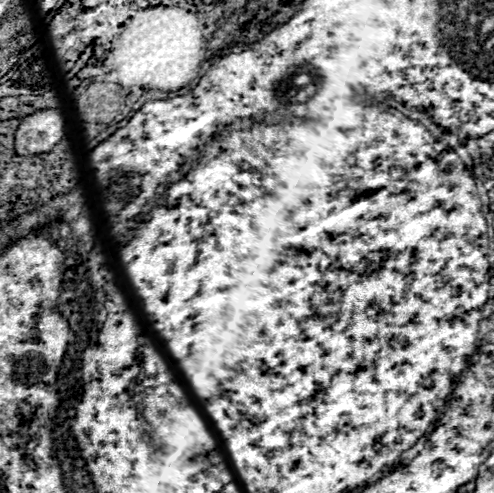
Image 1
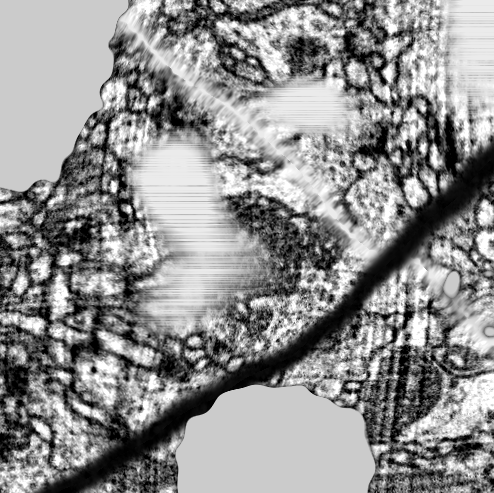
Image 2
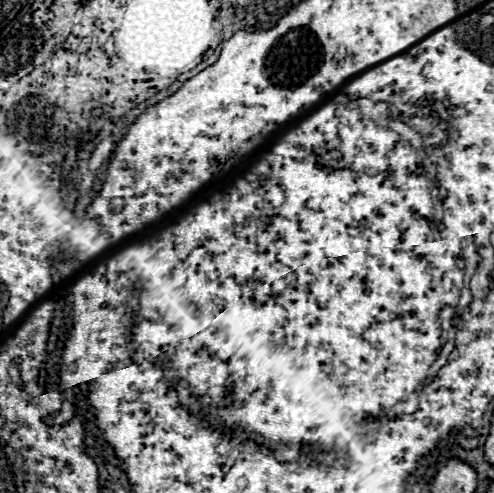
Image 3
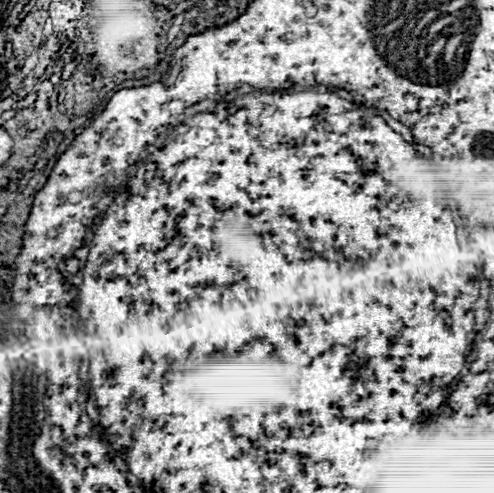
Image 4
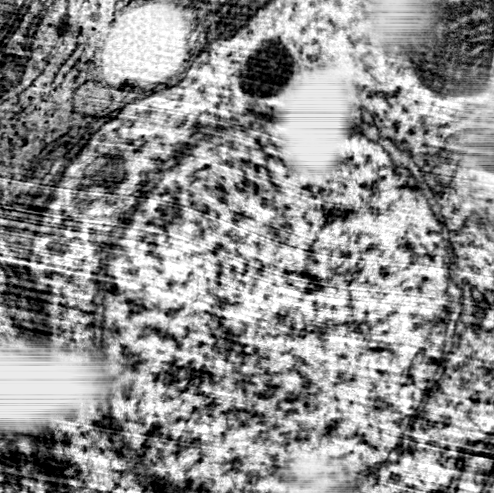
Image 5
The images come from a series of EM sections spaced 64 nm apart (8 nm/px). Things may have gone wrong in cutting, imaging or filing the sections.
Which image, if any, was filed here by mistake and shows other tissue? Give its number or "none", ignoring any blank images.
2

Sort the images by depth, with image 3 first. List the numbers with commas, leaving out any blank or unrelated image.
3, 5, 1, 4

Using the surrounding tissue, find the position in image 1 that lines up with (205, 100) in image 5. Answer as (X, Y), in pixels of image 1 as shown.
(223, 109)

